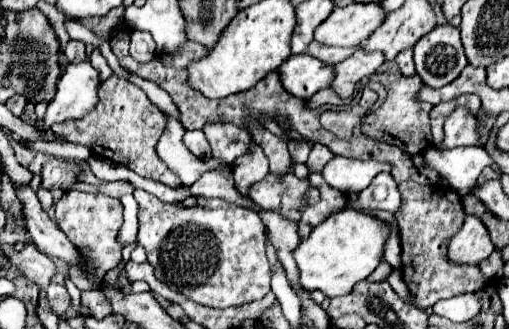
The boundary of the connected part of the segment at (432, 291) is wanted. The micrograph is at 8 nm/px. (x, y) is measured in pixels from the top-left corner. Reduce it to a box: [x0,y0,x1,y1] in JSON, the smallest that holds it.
[395,182,489,310]

